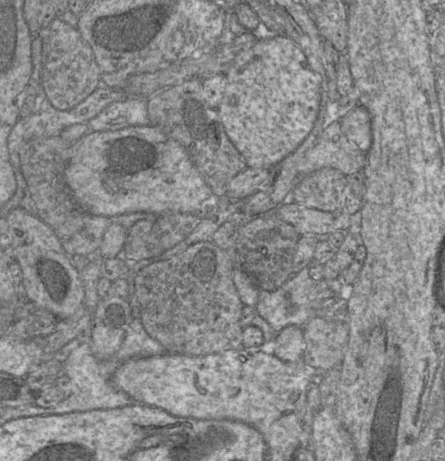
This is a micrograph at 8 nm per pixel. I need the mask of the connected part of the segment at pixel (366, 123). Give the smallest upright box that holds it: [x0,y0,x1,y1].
[339,105,372,152]

